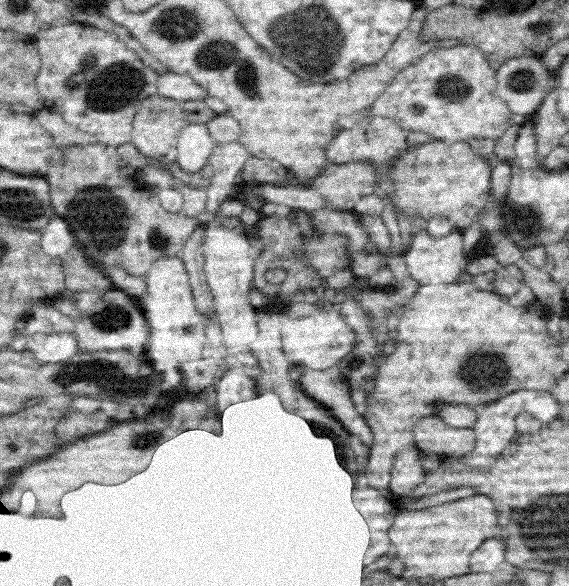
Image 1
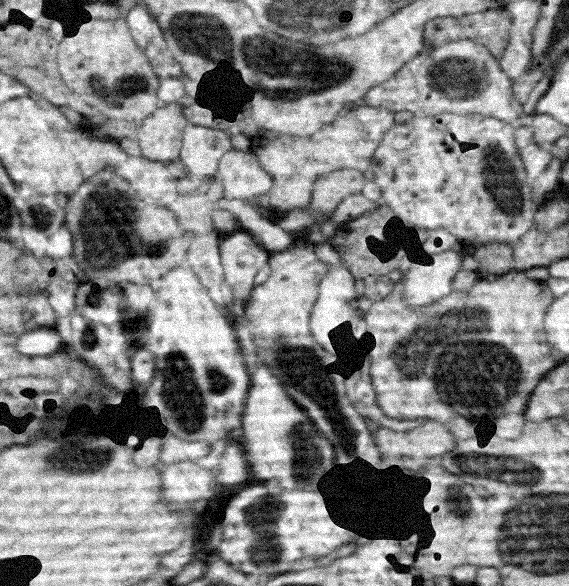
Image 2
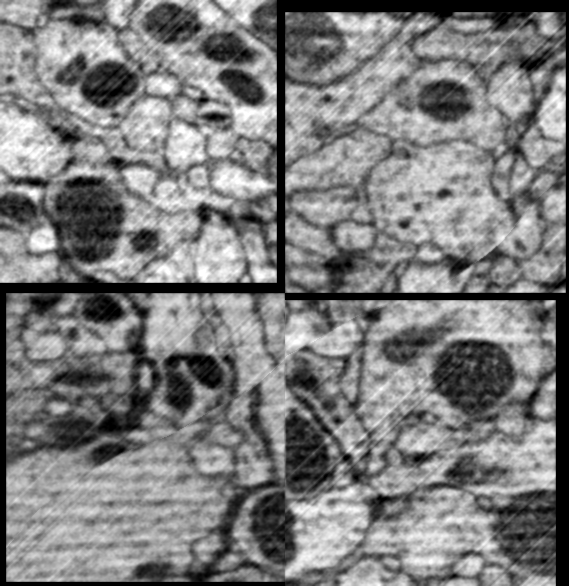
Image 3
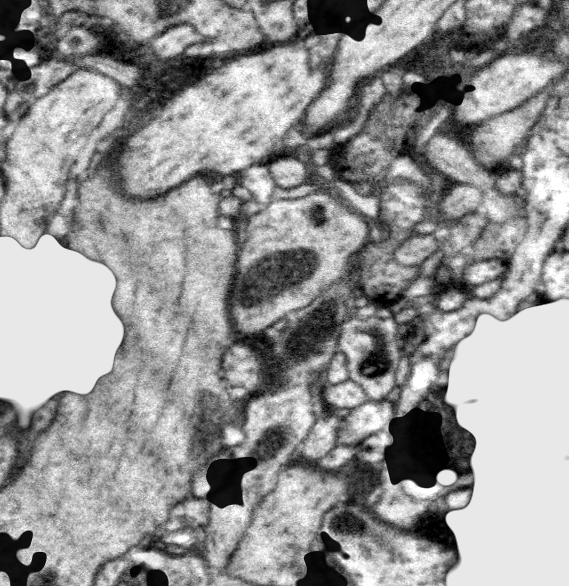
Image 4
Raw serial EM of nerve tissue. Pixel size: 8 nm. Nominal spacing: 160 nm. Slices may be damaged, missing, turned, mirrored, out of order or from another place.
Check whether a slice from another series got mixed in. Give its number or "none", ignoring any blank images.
4

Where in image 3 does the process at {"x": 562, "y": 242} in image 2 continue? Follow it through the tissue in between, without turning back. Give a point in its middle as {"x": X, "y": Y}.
{"x": 545, "y": 269}

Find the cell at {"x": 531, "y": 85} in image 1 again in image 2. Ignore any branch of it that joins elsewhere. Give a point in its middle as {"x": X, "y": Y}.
{"x": 515, "y": 62}

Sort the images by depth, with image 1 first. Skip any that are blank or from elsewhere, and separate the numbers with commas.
1, 3, 2

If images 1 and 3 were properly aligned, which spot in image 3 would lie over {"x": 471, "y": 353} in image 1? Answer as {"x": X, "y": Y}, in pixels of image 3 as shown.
{"x": 458, "y": 354}

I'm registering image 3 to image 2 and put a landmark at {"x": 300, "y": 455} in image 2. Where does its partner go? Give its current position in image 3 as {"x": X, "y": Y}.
{"x": 297, "y": 453}

